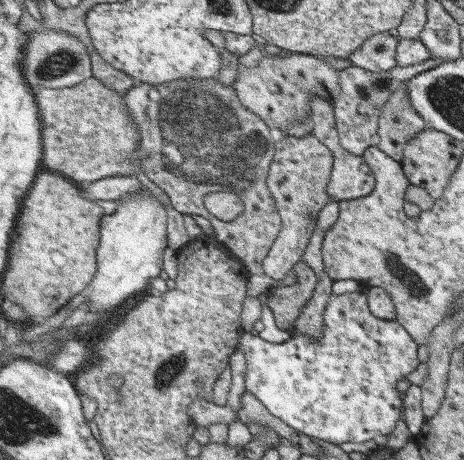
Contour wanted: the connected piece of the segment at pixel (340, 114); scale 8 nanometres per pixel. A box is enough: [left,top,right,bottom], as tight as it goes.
[331,57,448,155]

